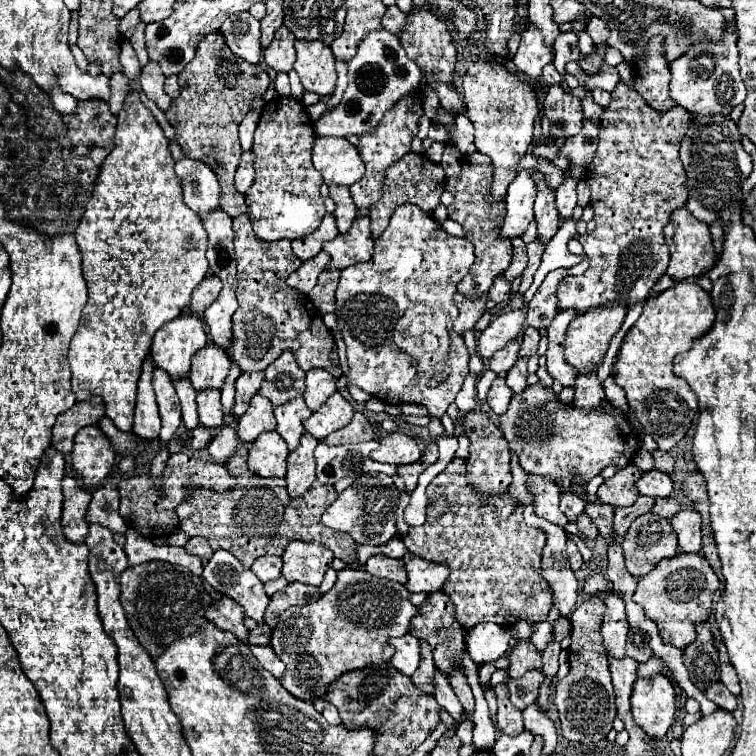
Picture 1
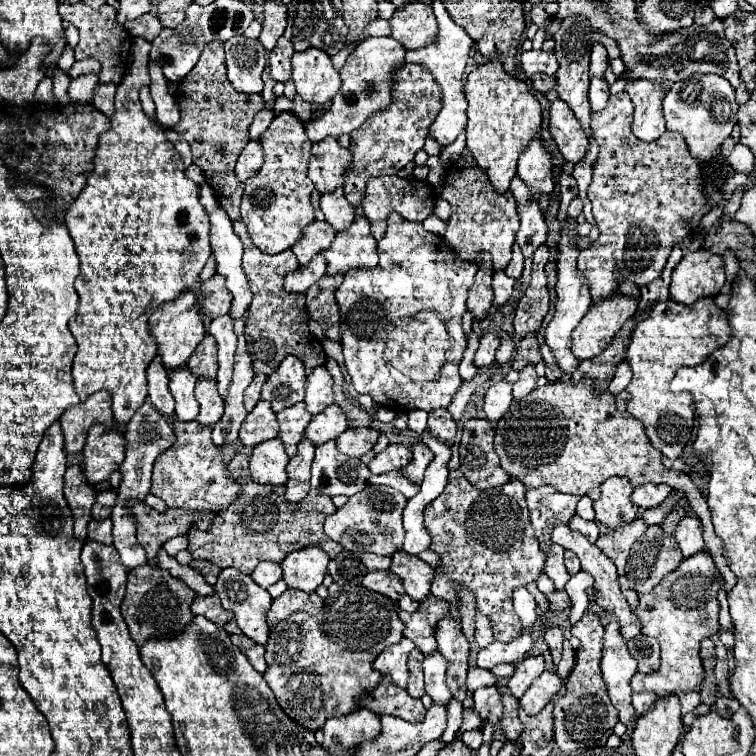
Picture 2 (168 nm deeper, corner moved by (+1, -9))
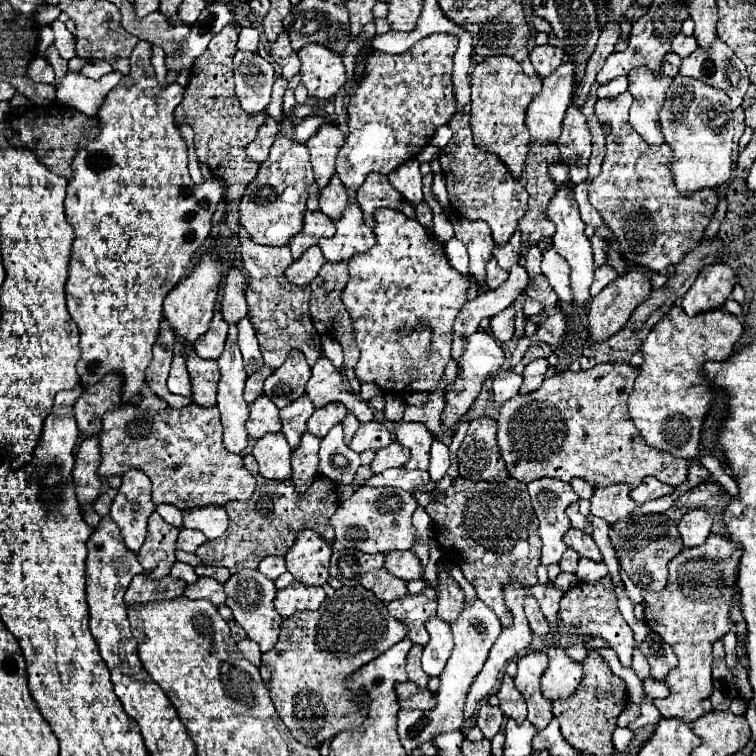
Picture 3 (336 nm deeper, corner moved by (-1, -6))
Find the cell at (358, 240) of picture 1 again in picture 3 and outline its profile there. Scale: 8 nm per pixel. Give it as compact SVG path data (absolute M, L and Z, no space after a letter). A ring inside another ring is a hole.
M348 205L336 225L336 235L332 239L318 241L326 261L348 261L356 253L368 251L376 243L376 235L362 221L362 211L358 205Z

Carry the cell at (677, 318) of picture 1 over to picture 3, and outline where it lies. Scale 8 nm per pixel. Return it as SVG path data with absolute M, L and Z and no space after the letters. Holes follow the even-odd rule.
M672 307L668 317L654 325L642 343L644 363L628 399L628 415L648 445L684 459L698 457L702 423L714 401L712 385L702 379L704 363L726 361L742 333L740 319L722 309L688 317L680 307Z

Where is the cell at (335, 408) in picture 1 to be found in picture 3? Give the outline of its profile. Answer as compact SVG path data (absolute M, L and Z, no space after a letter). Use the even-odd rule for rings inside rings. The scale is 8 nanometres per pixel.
M330 403L326 407L314 409L314 413L308 419L308 431L322 439L332 429L332 425L340 423L346 417L346 413L348 413L346 407L338 403Z

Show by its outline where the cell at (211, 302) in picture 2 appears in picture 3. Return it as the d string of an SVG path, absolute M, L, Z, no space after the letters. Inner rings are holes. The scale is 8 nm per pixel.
M232 267L226 275L226 285L224 285L224 299L222 299L222 315L228 323L238 323L244 315L248 315L248 303L244 297L244 285L246 277L242 271Z

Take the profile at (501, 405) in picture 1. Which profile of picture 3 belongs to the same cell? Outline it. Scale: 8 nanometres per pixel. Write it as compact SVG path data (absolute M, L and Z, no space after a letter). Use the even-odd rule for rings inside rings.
M500 371L492 383L494 401L500 405L506 403L508 399L512 399L518 393L520 385L522 385L522 375L516 375L514 371Z

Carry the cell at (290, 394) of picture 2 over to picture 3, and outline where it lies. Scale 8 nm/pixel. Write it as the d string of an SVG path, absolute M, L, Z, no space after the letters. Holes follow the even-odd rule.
M292 349L286 361L264 381L264 393L272 399L272 403L282 409L288 403L296 401L304 395L304 385L310 379L310 365L302 351Z

